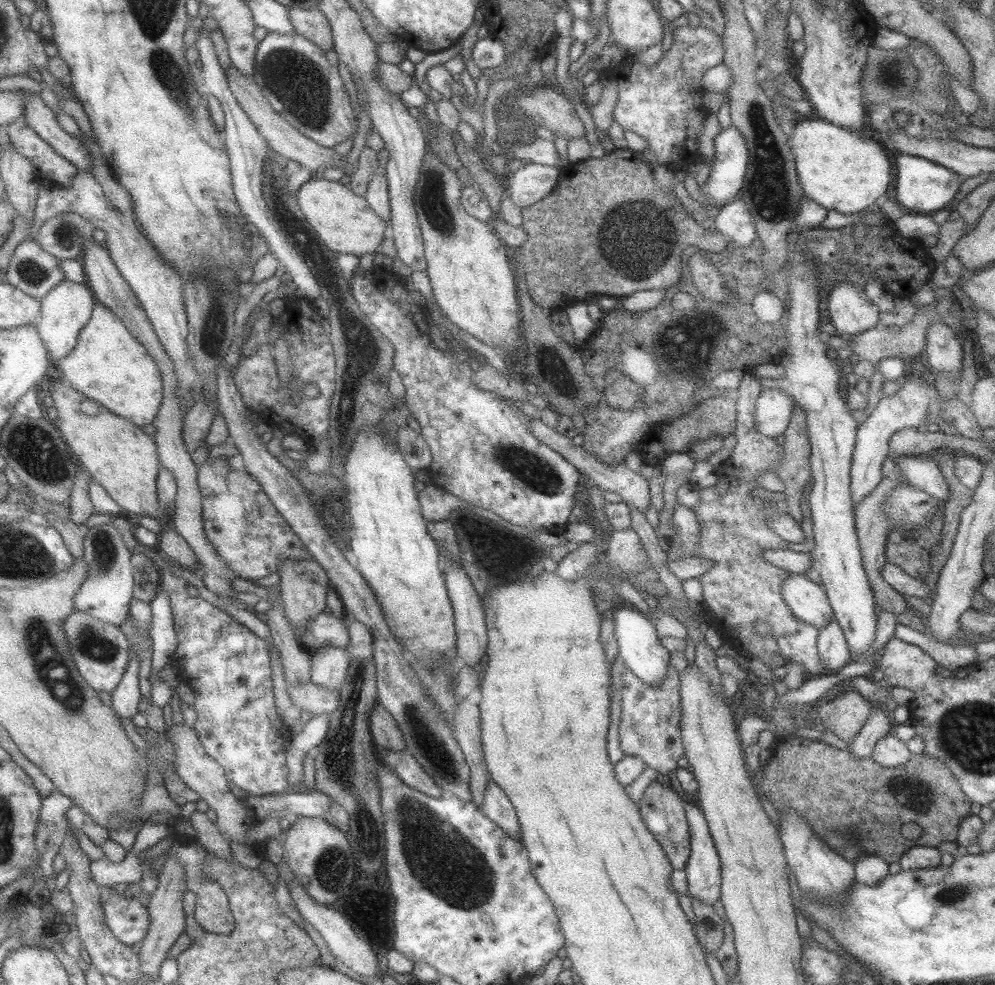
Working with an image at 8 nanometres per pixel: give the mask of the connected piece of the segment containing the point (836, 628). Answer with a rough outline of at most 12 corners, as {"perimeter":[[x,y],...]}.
{"perimeter":[[836,620],[819,629],[818,675],[837,674],[853,661]]}

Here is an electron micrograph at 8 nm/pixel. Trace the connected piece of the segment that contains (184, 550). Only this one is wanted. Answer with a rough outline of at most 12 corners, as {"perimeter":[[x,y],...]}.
{"perimeter":[[171,524],[163,526],[159,546],[184,569],[198,568],[192,547]]}

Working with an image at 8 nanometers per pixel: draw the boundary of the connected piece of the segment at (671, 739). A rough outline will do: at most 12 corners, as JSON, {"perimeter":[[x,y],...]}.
{"perimeter":[[621,675],[620,745],[669,776],[684,756],[680,676]]}

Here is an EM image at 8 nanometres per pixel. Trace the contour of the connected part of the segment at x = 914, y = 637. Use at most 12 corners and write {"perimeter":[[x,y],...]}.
{"perimeter":[[899,622],[895,637],[959,669],[977,662],[975,648],[941,643]]}

